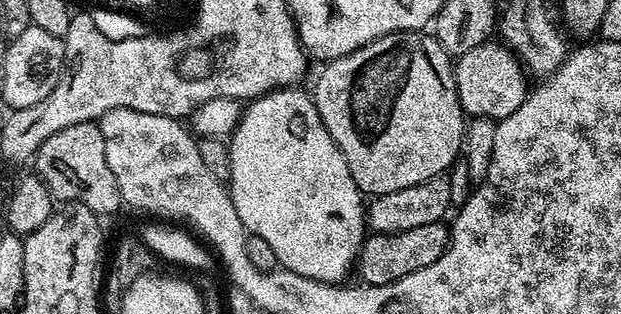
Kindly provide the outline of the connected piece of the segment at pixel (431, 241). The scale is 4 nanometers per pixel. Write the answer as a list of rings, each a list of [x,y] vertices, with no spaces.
[[[443,221],[434,224],[422,224],[419,228],[410,228],[397,234],[369,233],[360,246],[360,255],[356,257],[355,273],[360,273],[359,281],[365,286],[385,286],[402,280],[402,276],[410,276],[410,272],[418,272],[418,268],[426,268],[434,264],[446,252],[450,241],[450,230]]]

